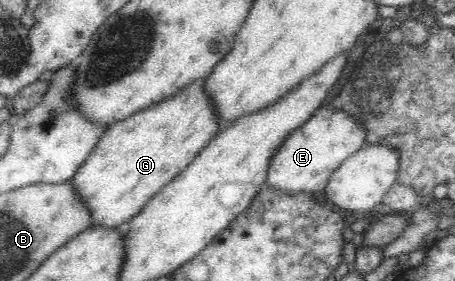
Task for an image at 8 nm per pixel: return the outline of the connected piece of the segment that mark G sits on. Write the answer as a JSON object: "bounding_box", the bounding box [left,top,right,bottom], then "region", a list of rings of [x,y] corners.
{"bounding_box":[70,79,220,229],"region":[[[205,79],[179,91],[175,97],[149,109],[143,109],[133,117],[127,117],[127,120],[115,123],[105,130],[87,160],[79,165],[70,179],[75,198],[83,202],[90,213],[92,229],[123,228],[131,218],[141,213],[143,206],[155,193],[178,176],[211,142],[220,129],[220,119],[206,95],[203,81]]]}

